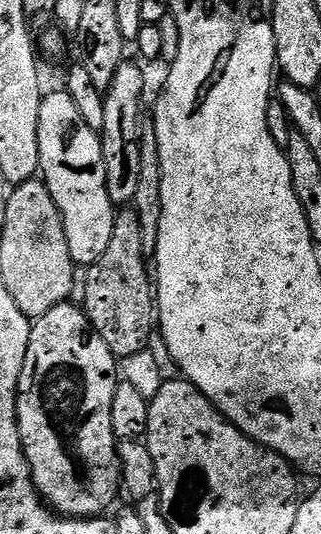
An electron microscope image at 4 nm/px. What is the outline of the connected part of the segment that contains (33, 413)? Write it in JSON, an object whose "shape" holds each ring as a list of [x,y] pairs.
{"shape":[[[69,301],[61,302],[56,308],[52,308],[52,312],[44,312],[44,316],[33,319],[30,328],[30,339],[28,340],[28,352],[24,356],[24,368],[20,372],[20,380],[18,381],[18,431],[22,437],[22,447],[24,448],[26,459],[30,465],[30,475],[34,481],[34,487],[38,489],[39,495],[45,499],[50,509],[68,518],[96,518],[105,515],[107,513],[106,509],[108,509],[113,502],[116,502],[118,498],[118,442],[112,432],[112,396],[116,396],[116,388],[120,381],[120,362],[119,359],[114,357],[114,353],[108,348],[108,344],[104,344],[104,340],[100,340],[100,336],[94,331],[90,321],[86,319],[85,309],[78,304],[75,304],[75,306],[70,305],[71,303]]]}

